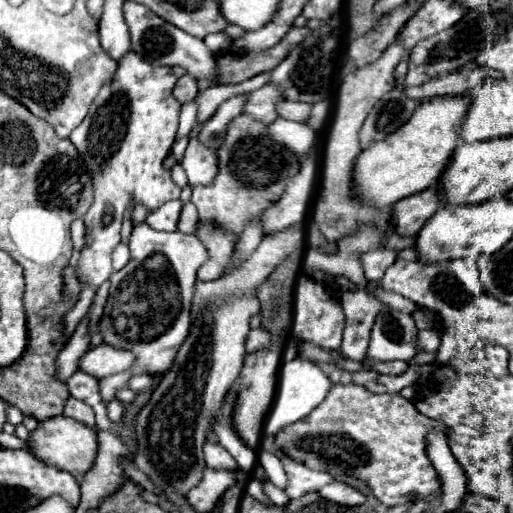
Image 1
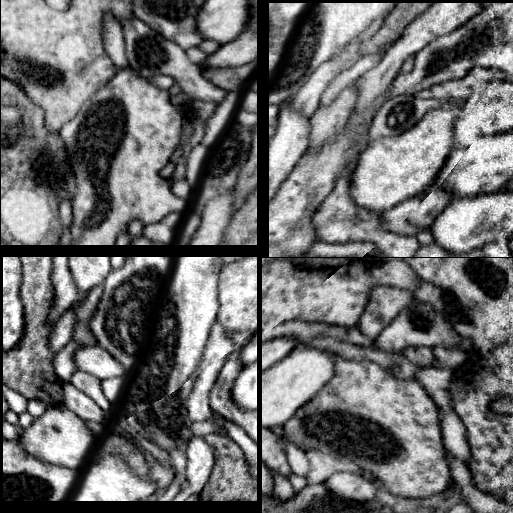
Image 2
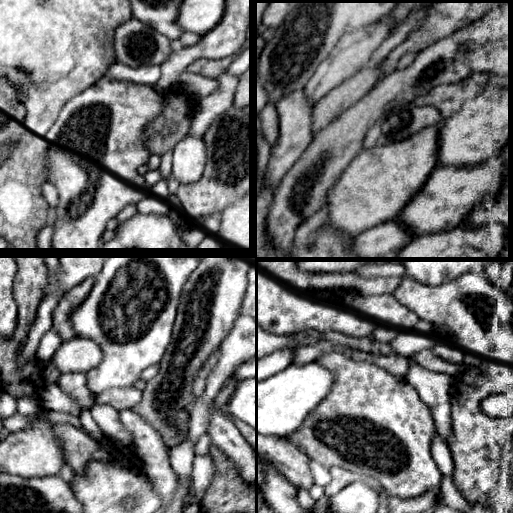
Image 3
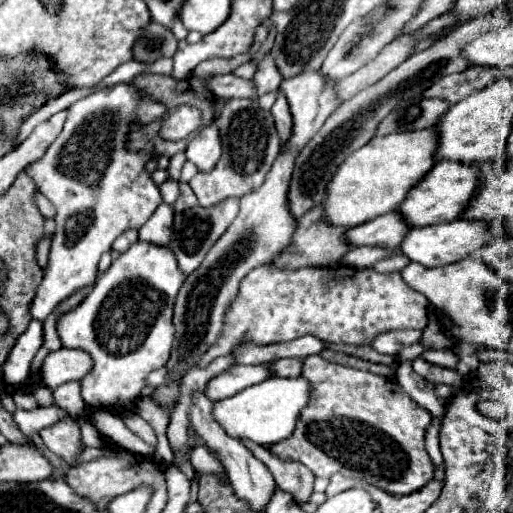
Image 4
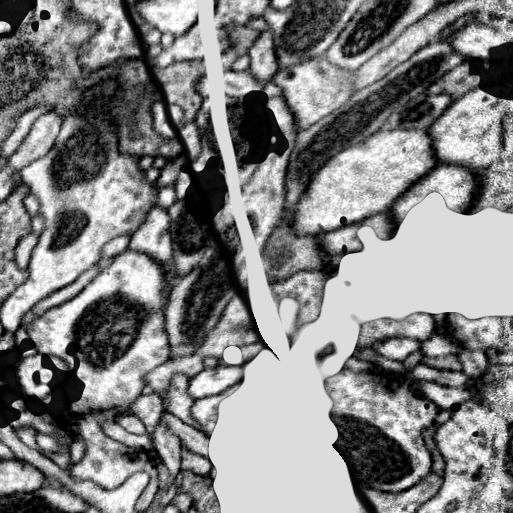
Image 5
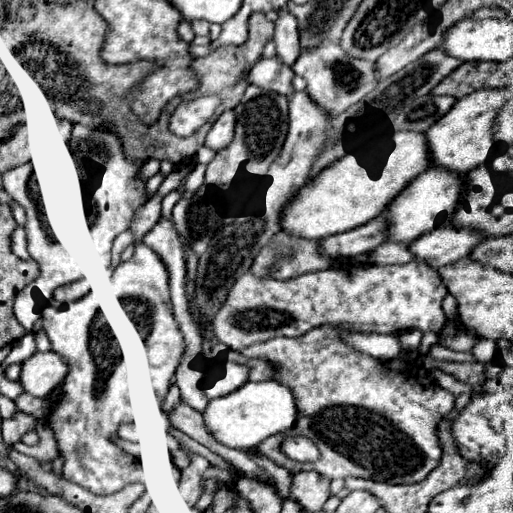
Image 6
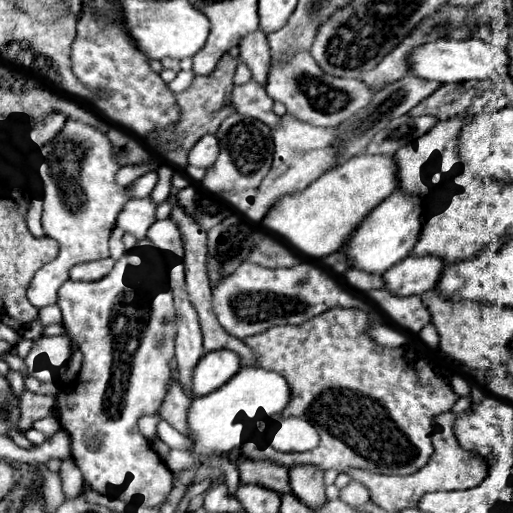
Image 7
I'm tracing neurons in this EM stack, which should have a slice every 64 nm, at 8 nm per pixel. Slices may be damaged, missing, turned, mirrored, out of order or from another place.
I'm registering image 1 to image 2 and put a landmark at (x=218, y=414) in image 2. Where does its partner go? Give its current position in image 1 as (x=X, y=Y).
(x=233, y=440)

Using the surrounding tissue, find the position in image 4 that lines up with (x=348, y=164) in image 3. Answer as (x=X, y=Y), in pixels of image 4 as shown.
(x=357, y=154)

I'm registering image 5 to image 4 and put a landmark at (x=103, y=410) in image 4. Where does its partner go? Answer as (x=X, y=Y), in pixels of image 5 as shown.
(x=95, y=413)

